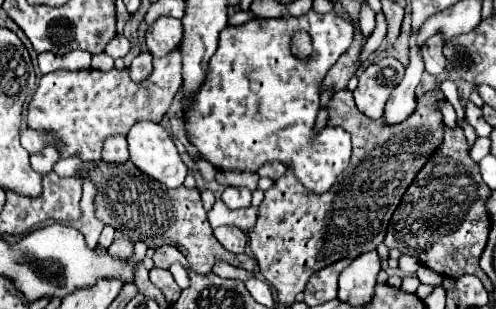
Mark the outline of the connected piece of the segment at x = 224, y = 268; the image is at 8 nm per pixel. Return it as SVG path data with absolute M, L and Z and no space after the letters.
M216 262L212 272L214 272L214 274L218 274L218 276L222 276L222 278L254 278L254 274L252 274L252 272L246 272L246 270L234 268L234 266L226 264L226 262Z

